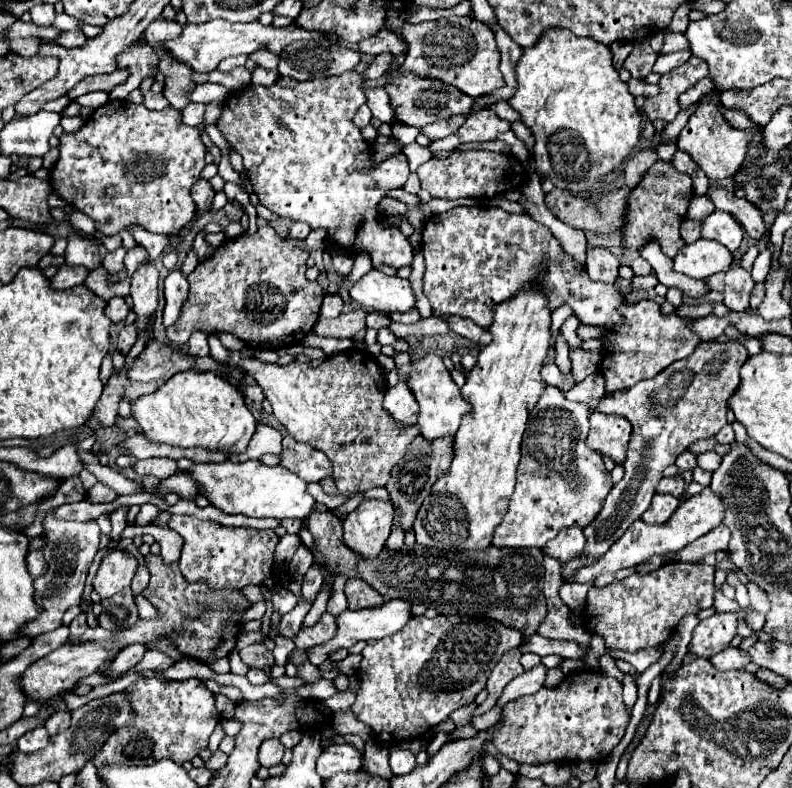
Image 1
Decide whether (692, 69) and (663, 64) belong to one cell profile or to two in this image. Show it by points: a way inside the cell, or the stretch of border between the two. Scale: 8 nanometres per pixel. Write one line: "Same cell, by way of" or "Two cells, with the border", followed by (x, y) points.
Two cells, with the border (662, 75), (671, 72), (671, 70), (690, 60), (692, 55)

